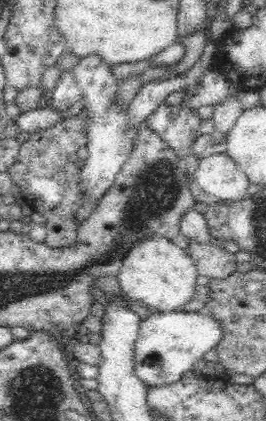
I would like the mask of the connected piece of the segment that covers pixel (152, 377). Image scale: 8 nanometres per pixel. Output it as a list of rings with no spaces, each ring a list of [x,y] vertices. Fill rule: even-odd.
[[[179,310],[167,312],[154,311],[151,317],[145,318],[140,325],[137,341],[134,347],[134,375],[141,384],[148,388],[159,388],[162,385],[172,385],[180,381],[184,375],[190,374],[194,364],[211,351],[221,339],[220,327],[212,317],[198,312],[186,313]]]

